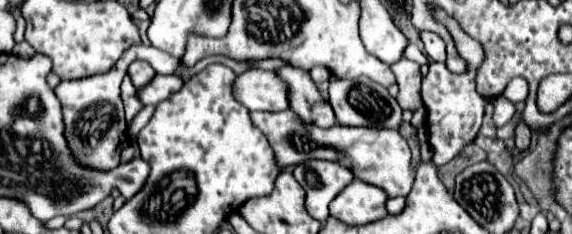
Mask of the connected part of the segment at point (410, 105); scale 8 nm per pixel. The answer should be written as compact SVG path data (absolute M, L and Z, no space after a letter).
M399 59L397 63L391 65L391 71L397 77L397 85L399 85L399 97L397 103L403 111L417 111L419 107L423 107L421 103L421 71L419 71L419 63L409 61L409 59Z

